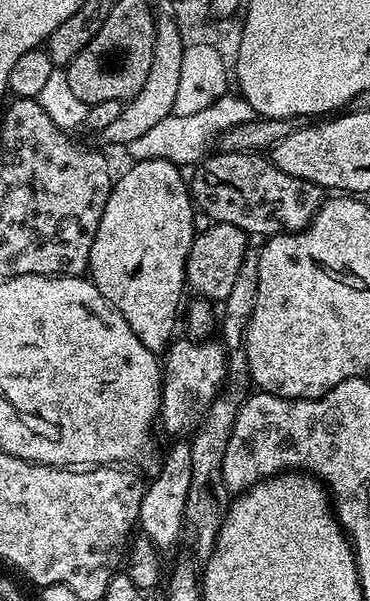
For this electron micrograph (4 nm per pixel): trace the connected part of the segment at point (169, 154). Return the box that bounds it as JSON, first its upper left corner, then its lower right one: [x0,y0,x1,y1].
[127,92,258,166]

